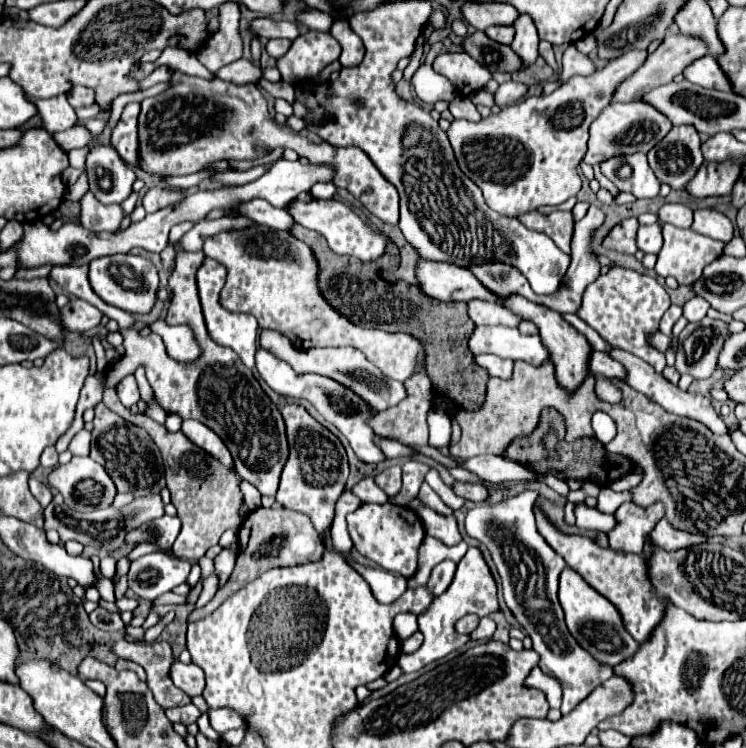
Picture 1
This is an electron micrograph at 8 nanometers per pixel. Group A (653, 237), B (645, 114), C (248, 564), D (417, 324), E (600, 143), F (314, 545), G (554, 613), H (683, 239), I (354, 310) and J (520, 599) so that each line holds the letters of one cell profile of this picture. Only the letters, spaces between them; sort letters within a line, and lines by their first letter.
A
B E
C F
D I
G J
H

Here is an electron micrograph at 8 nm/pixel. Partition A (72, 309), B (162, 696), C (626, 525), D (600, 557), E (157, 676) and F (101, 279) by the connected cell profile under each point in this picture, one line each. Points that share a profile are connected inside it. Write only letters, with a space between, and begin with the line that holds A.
A
B E
C
D
F

